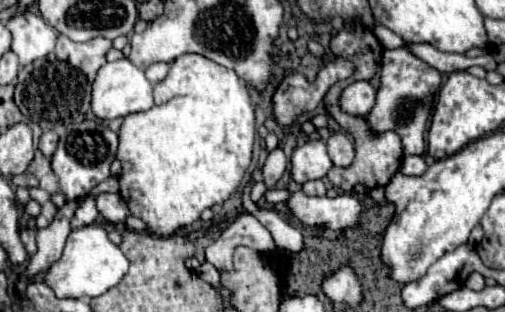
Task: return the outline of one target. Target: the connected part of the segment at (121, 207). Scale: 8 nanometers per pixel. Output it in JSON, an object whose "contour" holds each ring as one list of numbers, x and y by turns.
{"contour":[[101,194,97,198,97,210,111,224,125,224,131,216,129,204,119,194]]}

